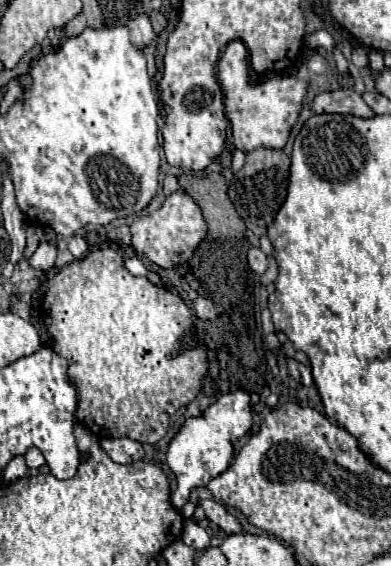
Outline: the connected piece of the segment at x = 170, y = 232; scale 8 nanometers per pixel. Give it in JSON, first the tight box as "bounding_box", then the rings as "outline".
{"bounding_box":[131,191,207,269],"outline":[[[177,191],[169,195],[157,211],[133,221],[131,245],[139,255],[145,255],[151,263],[163,269],[169,269],[185,263],[193,255],[197,245],[203,241],[205,233],[207,233],[207,223],[201,215],[199,205],[187,193]]]}

